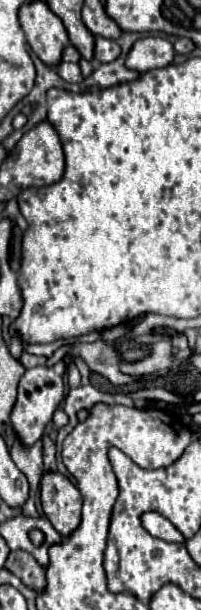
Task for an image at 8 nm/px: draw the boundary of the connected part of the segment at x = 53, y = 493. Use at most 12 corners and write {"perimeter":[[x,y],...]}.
{"perimeter":[[62,474],[42,476],[42,508],[62,538],[82,520],[82,496]]}

